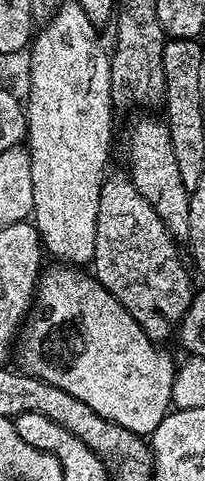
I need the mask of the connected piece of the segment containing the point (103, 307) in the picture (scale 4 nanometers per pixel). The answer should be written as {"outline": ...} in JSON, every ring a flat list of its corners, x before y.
{"outline":[[70,264,51,265,55,266,49,267,48,270,46,267,37,279,37,289,35,291,33,305,25,318,25,330,27,326,27,334,20,333,17,338,17,354,19,350,18,369,22,373,31,374,34,378,44,378,49,384,53,384,57,388,61,388,65,392,77,396,77,400,81,400,89,408,93,408,93,412,97,412,97,416,101,416,113,424,121,424,121,428,129,428,129,432,133,432,134,434,150,436,157,428,157,424,161,424,163,417,172,409,171,392,173,390,177,362,174,362,165,351,159,350,163,348,152,342,149,335,139,327,137,320,133,320,133,316,129,316,129,312,125,312,123,305,94,276,82,278,79,275,82,273]]}

